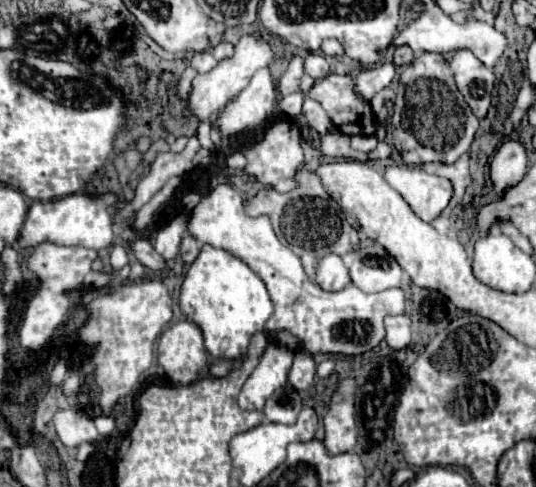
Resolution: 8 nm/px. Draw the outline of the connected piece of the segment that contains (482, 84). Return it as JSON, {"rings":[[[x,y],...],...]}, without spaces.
{"rings":[[[459,49],[449,61],[457,89],[477,119],[483,119],[491,107],[495,75],[469,49]]]}

